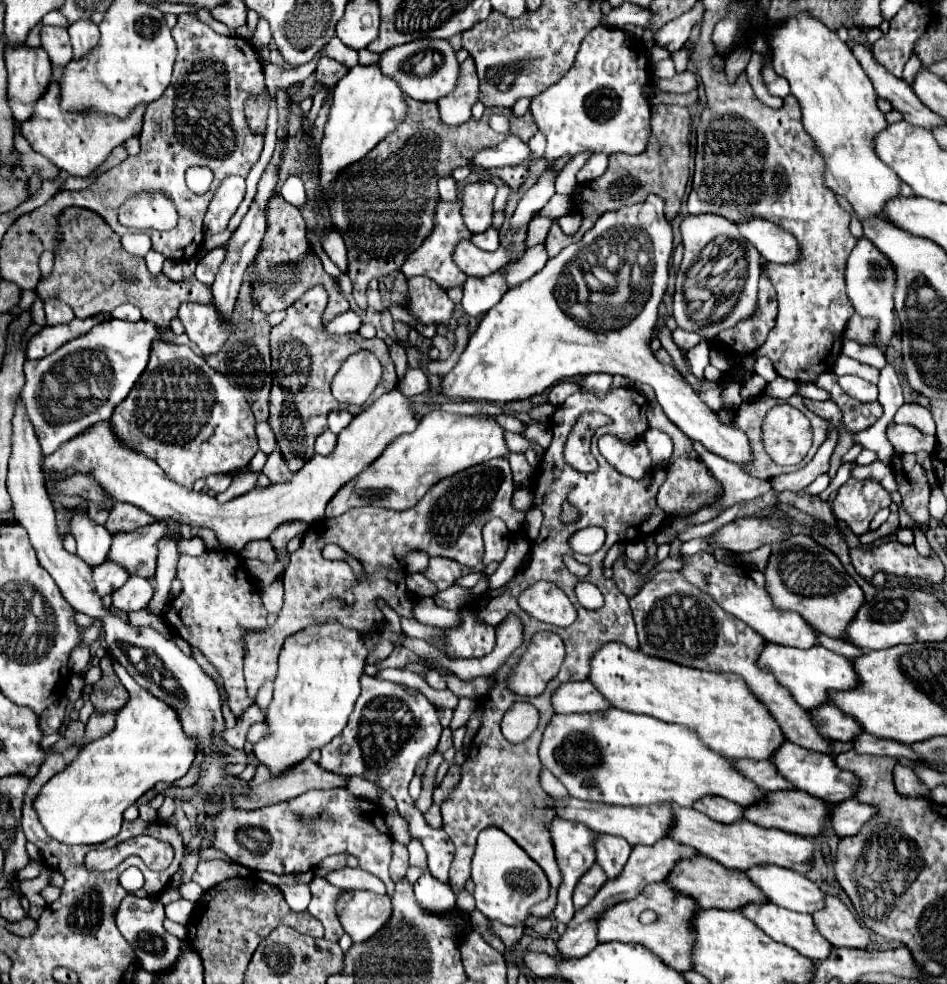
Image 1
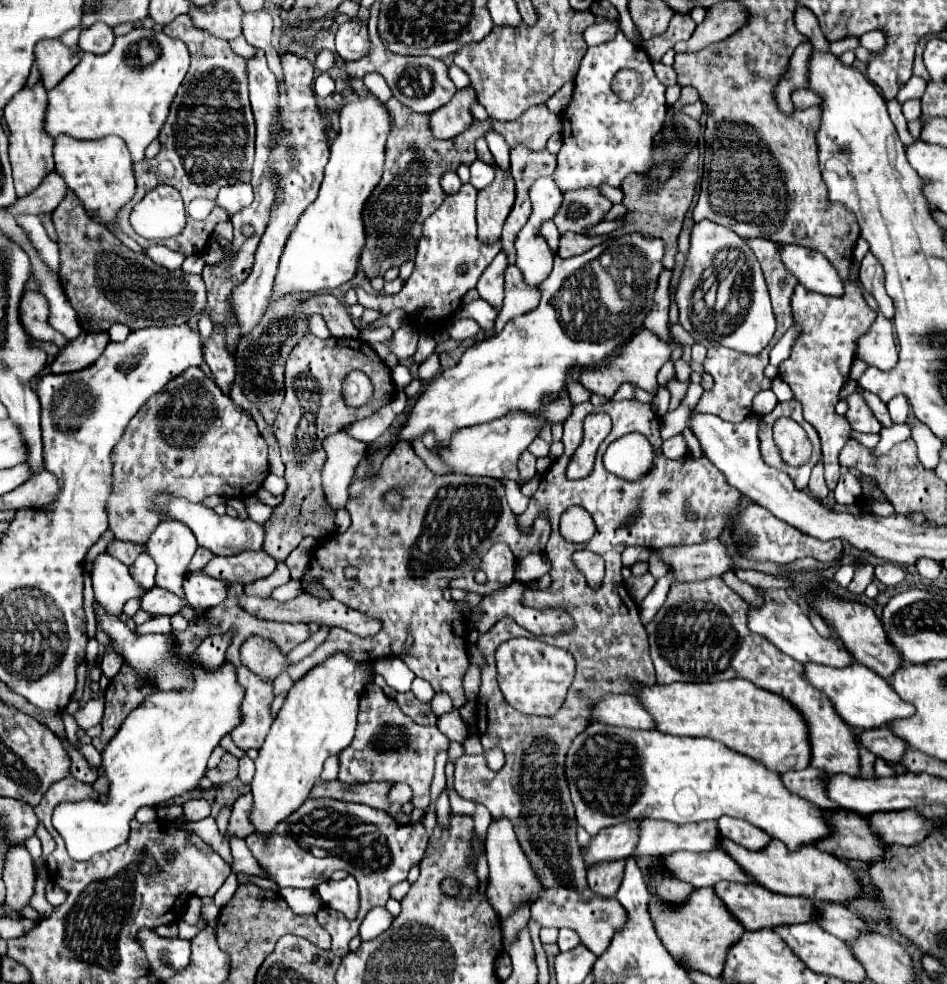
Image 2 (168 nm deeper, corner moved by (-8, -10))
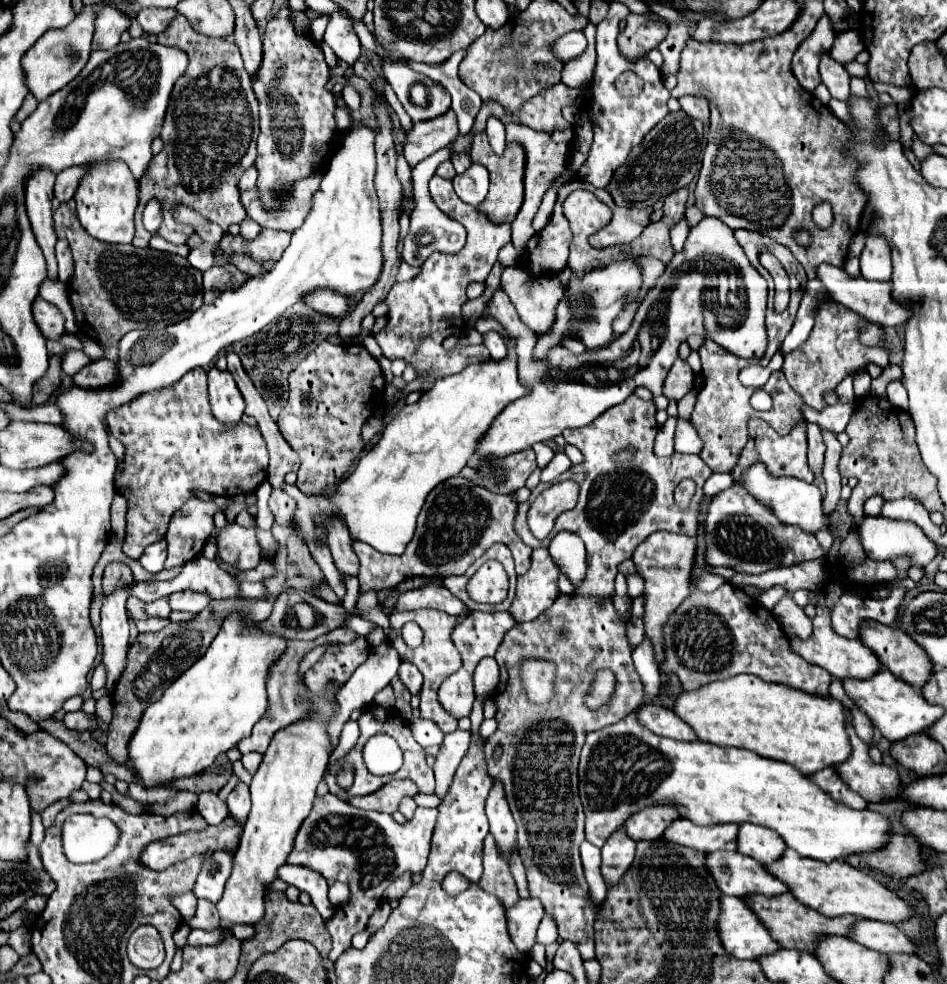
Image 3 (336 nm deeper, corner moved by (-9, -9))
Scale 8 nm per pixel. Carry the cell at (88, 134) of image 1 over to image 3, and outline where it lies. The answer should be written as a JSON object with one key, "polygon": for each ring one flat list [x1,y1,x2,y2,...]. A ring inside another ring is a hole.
{"polygon":[[102,161,90,165,84,175,74,201,78,205,78,219,82,227,102,243,132,243,134,239,134,211,138,207,138,183,128,165,122,161]]}

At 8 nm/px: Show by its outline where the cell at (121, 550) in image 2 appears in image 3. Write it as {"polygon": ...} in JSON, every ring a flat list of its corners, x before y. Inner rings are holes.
{"polygon":[[110,563,104,569,104,577,102,577,102,591,104,591,104,595,112,593,112,589,122,589,122,587,128,587,132,583,134,583,134,579,132,579,132,571,130,571,128,565]]}

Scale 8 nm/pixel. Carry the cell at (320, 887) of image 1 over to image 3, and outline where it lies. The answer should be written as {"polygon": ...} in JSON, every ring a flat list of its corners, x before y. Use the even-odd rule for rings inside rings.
{"polygon":[[330,793,326,797,316,797,312,813,296,835,288,863,306,865,326,879,350,885,350,901,338,907,336,915,328,921,328,931,332,935,332,951,328,957,332,961,336,961,350,947,350,941,356,933,366,929,368,917,382,901,384,889,396,877,400,877,404,871,422,873,430,853,436,815,438,809,418,807,414,819,400,825,386,813,356,809]]}

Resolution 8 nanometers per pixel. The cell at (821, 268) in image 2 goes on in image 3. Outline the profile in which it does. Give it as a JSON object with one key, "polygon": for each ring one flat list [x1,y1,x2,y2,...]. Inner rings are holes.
{"polygon":[[820,265,818,267,818,279,828,287,830,297,836,303,842,303,844,307,862,315,870,323,878,323,878,325,884,325,884,327,888,327,888,325,896,327,896,325,904,325,908,321,908,317,912,317,912,309,900,305,900,301,896,301,892,297,892,285,890,283,868,281,864,277,854,279,842,267,832,267,832,265]]}

